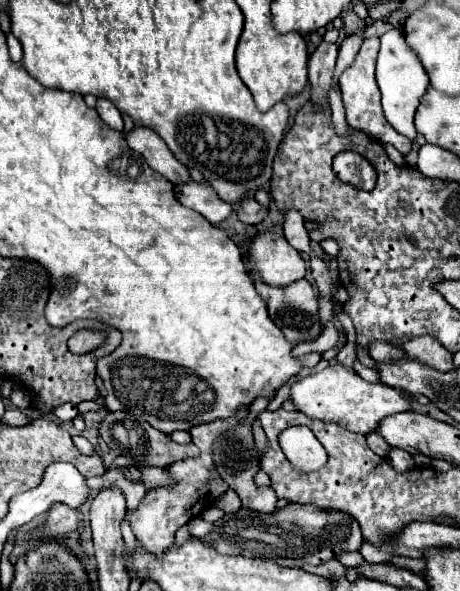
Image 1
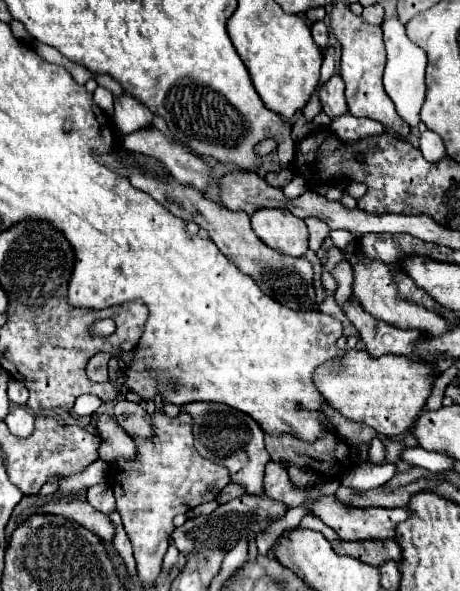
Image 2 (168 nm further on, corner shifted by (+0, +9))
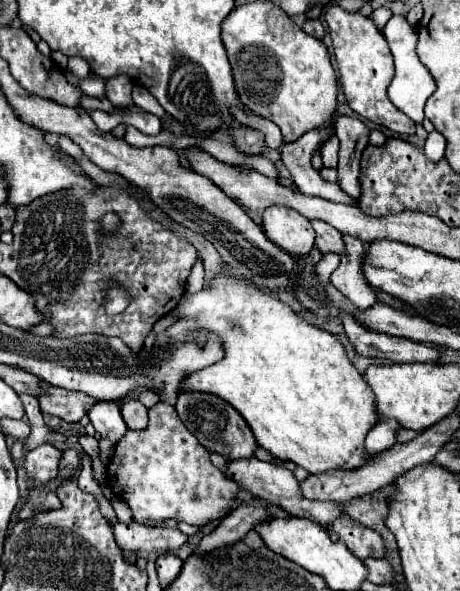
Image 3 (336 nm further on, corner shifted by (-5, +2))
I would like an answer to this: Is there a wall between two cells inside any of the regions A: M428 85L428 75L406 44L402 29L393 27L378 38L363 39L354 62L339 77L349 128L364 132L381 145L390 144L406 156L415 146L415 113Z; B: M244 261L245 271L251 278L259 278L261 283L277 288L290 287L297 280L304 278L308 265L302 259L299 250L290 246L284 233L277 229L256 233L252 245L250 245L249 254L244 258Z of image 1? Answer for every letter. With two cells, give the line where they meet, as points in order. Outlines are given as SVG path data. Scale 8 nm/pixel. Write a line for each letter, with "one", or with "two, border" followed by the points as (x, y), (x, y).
A: two, border (379, 37), (374, 76), (380, 93), (382, 113), (401, 135), (405, 135), (413, 142)
B: one

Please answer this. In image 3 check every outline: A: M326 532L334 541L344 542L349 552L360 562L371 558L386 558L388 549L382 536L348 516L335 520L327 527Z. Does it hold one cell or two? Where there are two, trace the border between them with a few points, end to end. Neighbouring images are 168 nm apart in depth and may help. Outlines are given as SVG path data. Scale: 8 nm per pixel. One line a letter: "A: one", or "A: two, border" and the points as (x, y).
A: one

